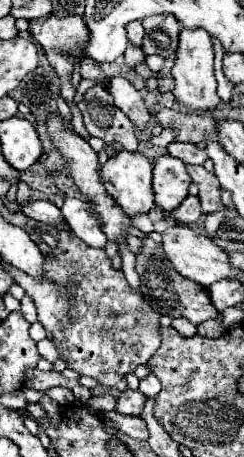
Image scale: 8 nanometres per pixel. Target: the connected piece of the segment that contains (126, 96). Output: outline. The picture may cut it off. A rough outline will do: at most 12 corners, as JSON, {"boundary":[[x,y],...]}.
{"boundary":[[112,78],[114,104],[146,130],[152,114],[140,92],[126,78]]}

